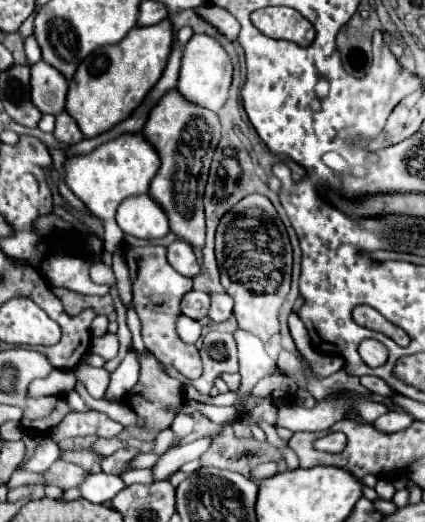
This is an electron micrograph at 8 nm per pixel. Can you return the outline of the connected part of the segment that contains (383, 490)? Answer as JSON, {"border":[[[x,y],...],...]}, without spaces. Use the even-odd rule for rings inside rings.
{"border":[[[378,479],[378,483],[376,483],[374,489],[376,489],[378,497],[380,497],[380,499],[386,499],[386,501],[390,501],[390,497],[392,497],[394,491],[396,491],[390,479]]]}

